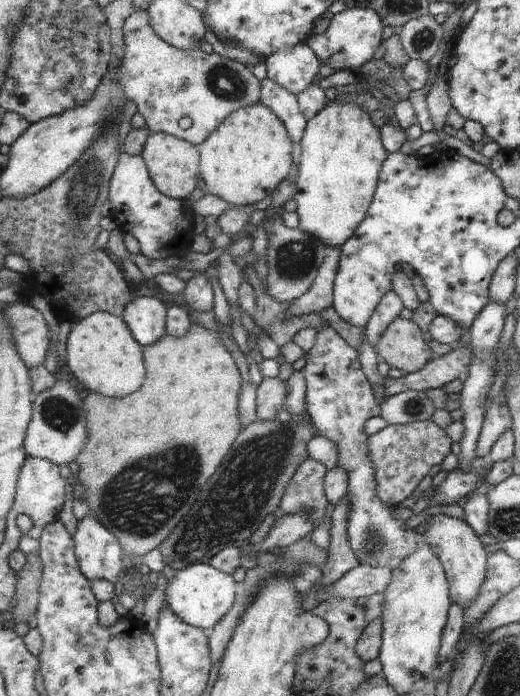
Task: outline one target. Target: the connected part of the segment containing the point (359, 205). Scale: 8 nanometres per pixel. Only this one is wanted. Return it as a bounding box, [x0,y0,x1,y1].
[295,93,388,249]

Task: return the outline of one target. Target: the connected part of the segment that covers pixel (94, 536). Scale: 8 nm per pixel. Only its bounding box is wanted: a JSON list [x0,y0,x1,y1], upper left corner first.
[75,515,124,586]

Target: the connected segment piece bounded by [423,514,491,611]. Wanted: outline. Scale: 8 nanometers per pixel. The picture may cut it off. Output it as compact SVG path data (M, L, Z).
M439 514L426 521L424 528L426 528L423 533L426 540L436 550L440 560L444 561L448 580L450 580L453 602L458 602L464 611L468 610L482 594L482 586L488 578L488 560L490 560L491 549L484 546L479 534L465 518Z

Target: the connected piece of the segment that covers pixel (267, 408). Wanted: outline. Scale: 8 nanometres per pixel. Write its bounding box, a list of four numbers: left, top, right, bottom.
[258,377,288,421]

